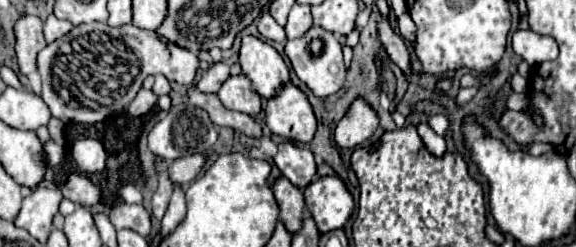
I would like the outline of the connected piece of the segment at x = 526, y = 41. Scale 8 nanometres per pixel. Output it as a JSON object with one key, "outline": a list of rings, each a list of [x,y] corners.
{"outline":[[[531,29],[515,31],[511,45],[513,45],[513,51],[521,55],[533,69],[537,69],[543,61],[553,61],[559,53],[557,43],[551,37],[537,35]]]}

